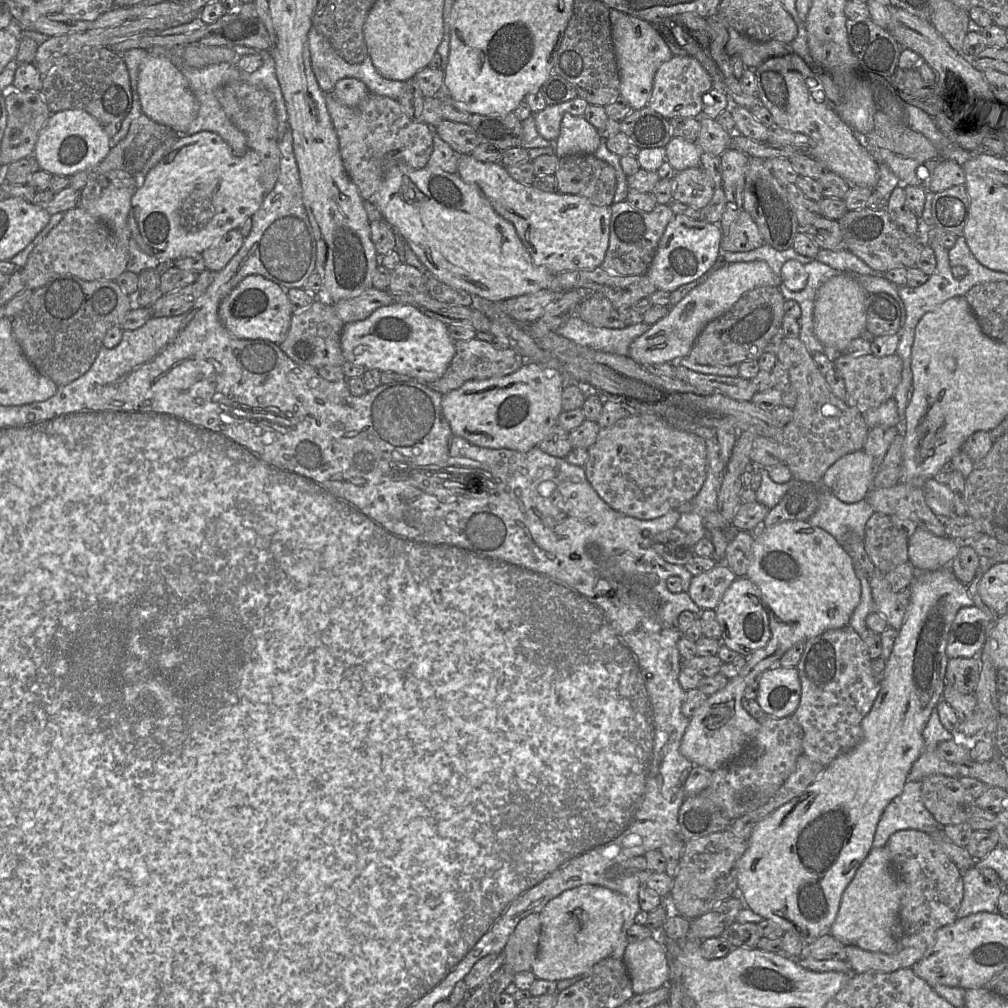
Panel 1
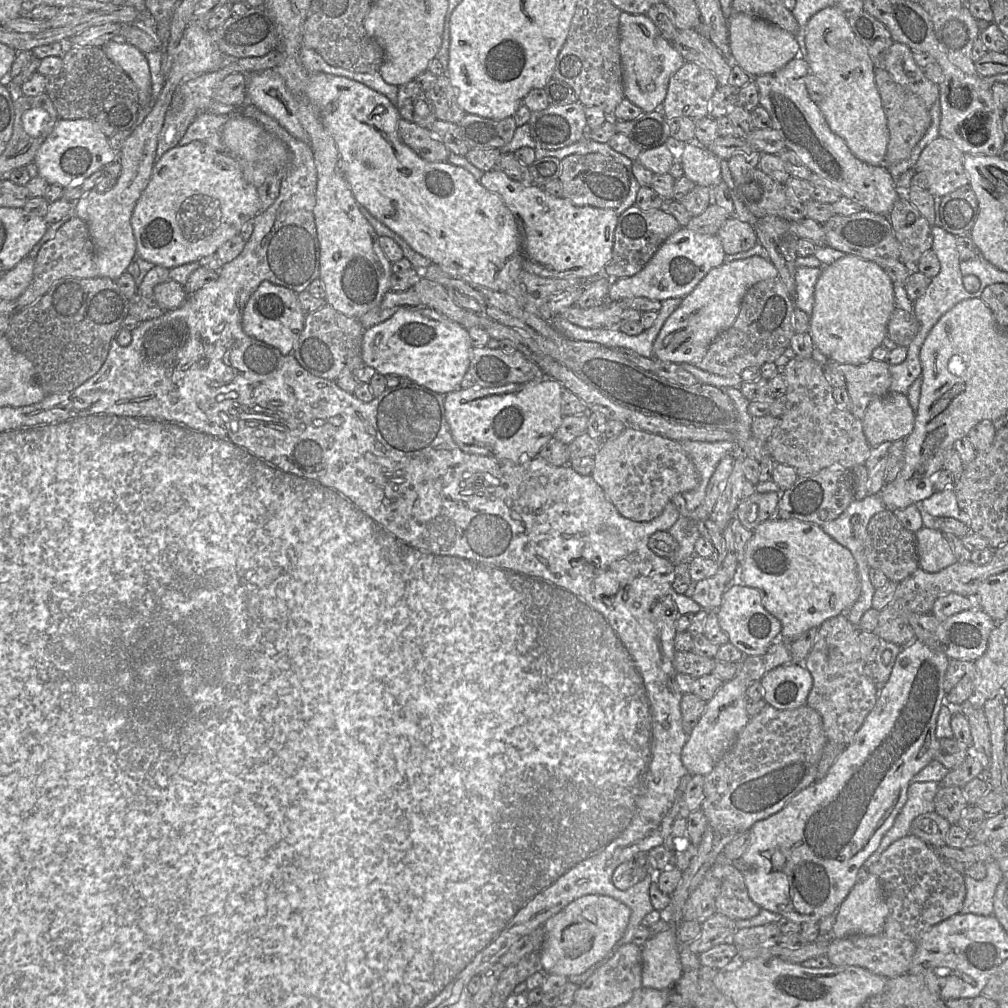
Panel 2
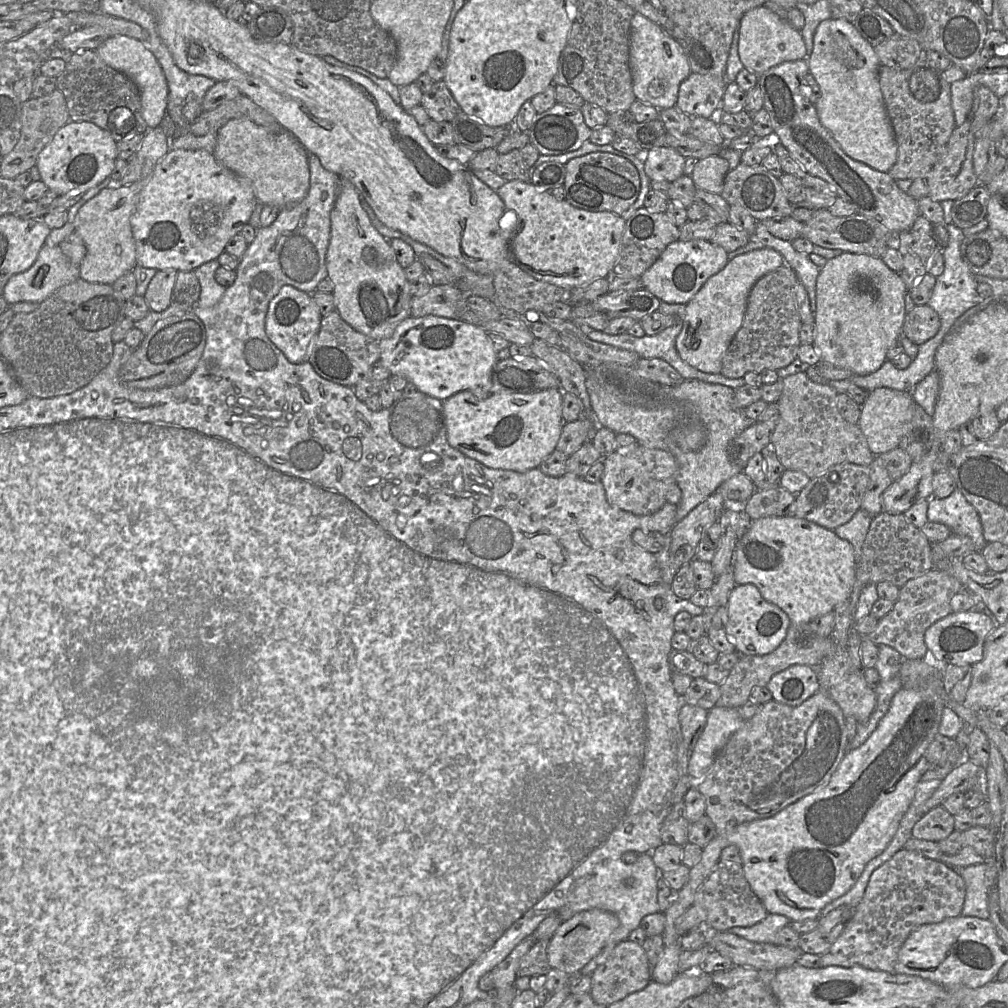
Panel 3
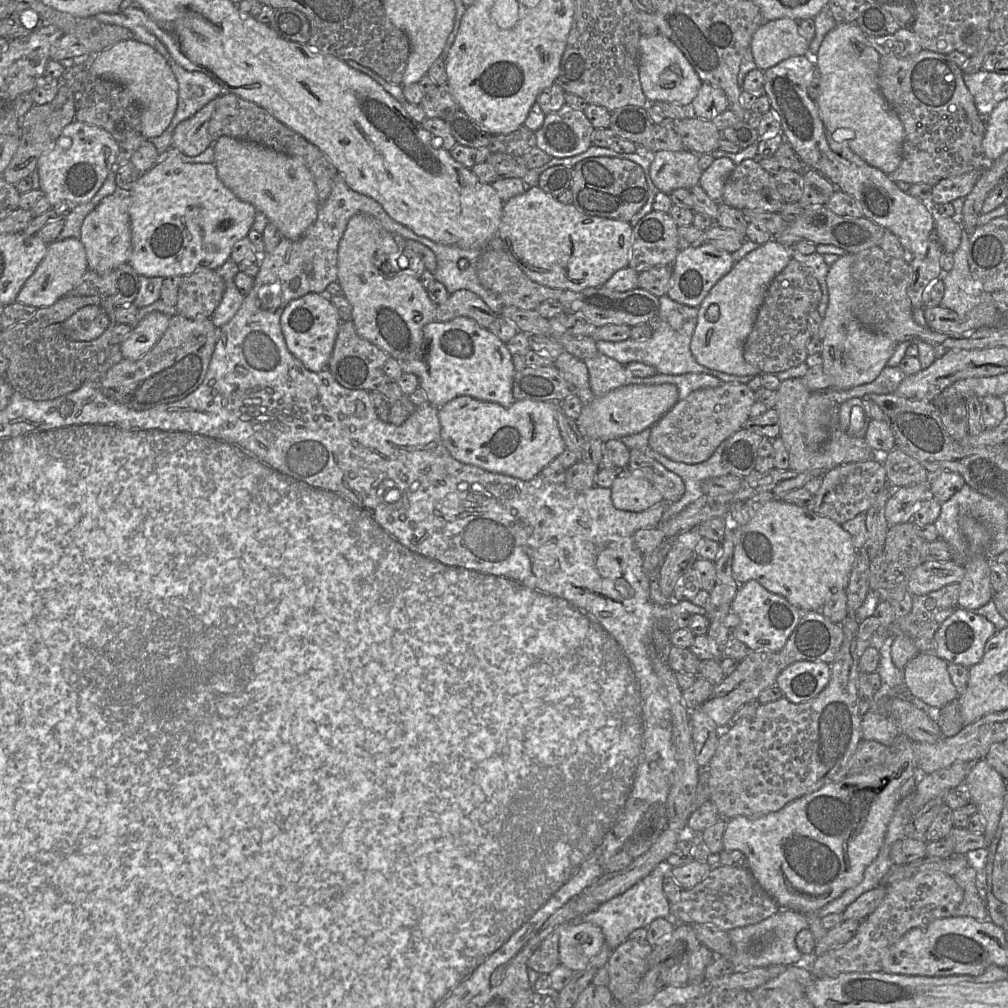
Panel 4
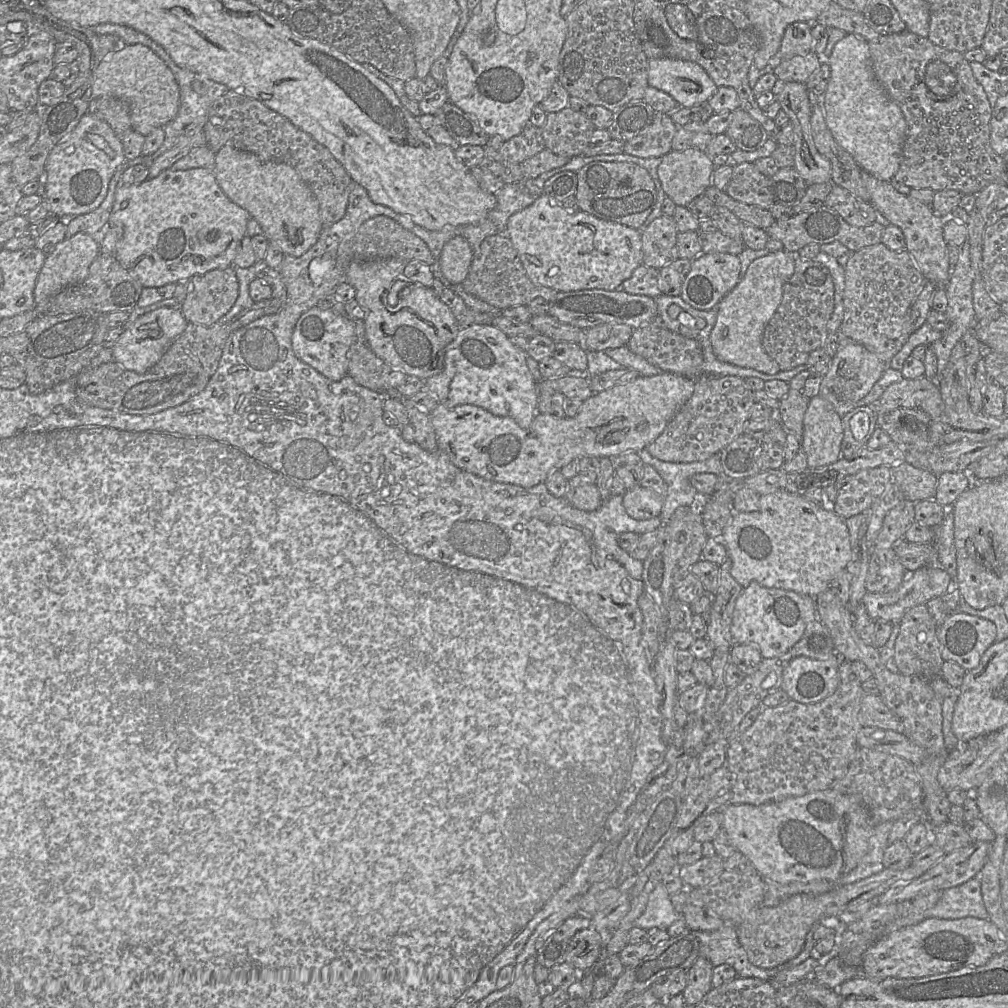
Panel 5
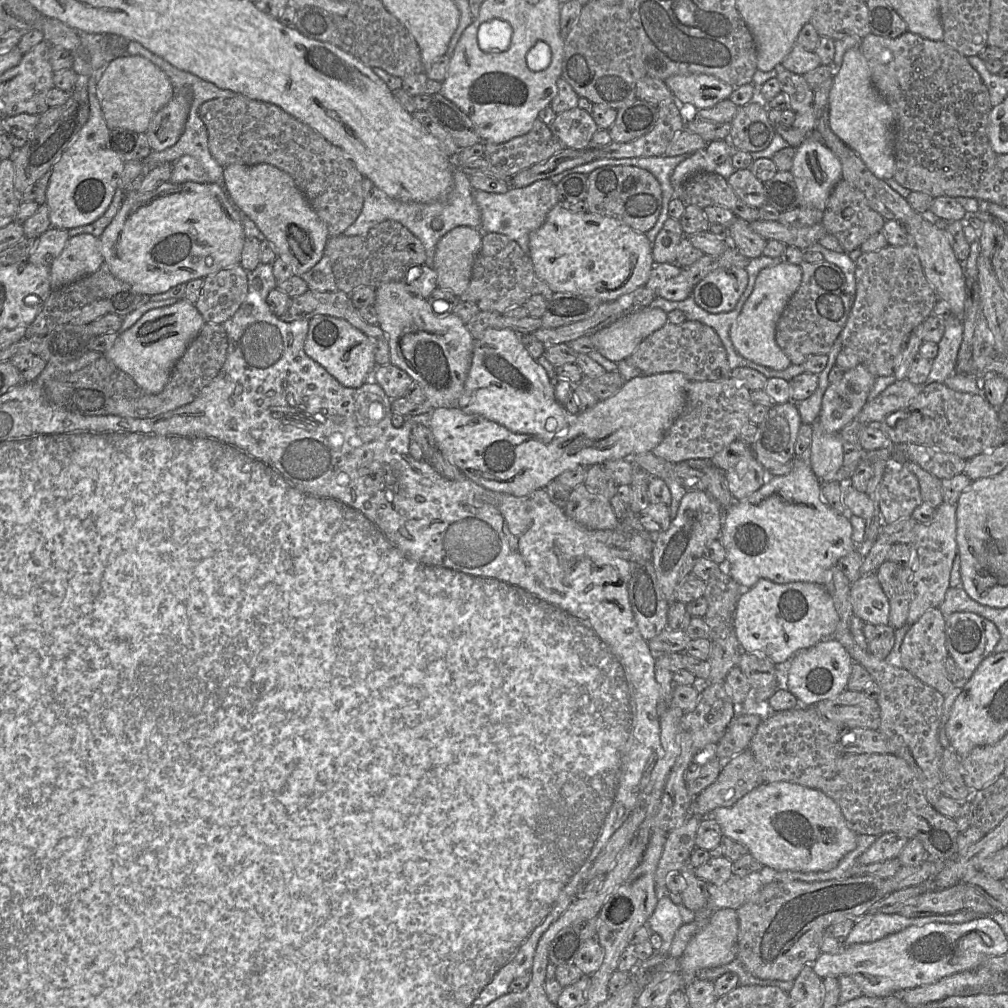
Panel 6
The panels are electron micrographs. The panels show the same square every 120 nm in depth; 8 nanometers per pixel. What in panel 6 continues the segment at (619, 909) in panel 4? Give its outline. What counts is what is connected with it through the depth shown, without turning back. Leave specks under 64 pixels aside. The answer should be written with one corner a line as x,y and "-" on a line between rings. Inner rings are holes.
665,894
659,898
646,925
652,933
658,934
663,940
661,949
656,952
669,954
673,938
677,930
683,925
678,906

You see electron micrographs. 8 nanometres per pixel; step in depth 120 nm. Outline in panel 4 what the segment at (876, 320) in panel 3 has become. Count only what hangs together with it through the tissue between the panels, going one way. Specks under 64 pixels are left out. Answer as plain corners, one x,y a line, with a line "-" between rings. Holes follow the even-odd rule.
855,254
840,256
826,277
829,302
822,321
823,369
832,378
833,388
848,390
873,382
887,366
897,343
884,334
863,327
852,312
853,285
851,267

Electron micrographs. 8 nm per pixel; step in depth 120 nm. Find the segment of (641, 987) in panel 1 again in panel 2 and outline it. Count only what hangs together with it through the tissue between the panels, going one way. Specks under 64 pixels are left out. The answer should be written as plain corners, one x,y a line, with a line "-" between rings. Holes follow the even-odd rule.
671,928
659,932
654,937
647,939
641,947
642,956
642,987
655,990
666,990
679,978
683,971
679,958
679,944
677,943
676,935
671,931

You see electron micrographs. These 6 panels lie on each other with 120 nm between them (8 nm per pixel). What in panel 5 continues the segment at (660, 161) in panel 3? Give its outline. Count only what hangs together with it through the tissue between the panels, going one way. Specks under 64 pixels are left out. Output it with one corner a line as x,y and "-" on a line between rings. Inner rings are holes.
696,148
671,150
664,155
657,174
667,197
685,206
712,185
715,166
705,151

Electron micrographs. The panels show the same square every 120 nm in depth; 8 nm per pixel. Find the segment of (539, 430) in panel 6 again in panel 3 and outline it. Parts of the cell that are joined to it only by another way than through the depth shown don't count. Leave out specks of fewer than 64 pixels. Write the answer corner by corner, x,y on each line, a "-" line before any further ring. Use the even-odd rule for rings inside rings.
435,315
408,317
394,330
391,336
377,341
381,362
391,375
405,377
419,391
441,401
460,391
471,391
483,399
492,393
492,371
497,363
498,352
495,350
488,332
480,326
460,319

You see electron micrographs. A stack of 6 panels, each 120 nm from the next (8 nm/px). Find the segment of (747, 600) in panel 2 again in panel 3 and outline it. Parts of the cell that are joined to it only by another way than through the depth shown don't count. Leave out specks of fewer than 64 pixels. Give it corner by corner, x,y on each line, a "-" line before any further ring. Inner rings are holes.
754,584
736,585
728,597
727,621
723,625
739,655
766,655
784,640
791,625
788,615
773,603
765,600

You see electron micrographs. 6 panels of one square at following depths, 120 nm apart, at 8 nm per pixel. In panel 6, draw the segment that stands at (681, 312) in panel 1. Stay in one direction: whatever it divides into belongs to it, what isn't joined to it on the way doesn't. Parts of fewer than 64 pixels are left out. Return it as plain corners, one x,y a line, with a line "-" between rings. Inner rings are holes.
782,262
760,271
751,295
730,329
731,341
741,356
778,371
791,365
789,357
777,344
775,334
777,323
789,300
799,288
801,280
802,269
796,264

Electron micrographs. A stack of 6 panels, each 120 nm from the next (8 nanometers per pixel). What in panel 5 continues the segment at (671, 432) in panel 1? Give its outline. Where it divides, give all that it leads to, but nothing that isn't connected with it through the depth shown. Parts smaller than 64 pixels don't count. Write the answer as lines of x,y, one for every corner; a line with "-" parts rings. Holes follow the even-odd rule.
641,485
626,490
622,495
622,503
626,513
636,520
659,517
663,502
662,497

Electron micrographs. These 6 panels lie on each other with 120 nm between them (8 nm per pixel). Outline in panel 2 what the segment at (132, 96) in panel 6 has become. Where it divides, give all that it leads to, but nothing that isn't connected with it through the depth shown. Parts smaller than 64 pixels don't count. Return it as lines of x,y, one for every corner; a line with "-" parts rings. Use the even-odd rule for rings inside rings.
113,39
101,48
135,83
140,105
152,106
151,74
145,53
127,42

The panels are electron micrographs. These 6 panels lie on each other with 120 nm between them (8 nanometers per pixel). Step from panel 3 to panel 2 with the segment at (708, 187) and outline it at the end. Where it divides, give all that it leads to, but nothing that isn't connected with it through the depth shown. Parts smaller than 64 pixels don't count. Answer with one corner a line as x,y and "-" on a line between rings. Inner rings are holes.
697,142
677,143
684,176
696,185
714,187
721,180
721,159

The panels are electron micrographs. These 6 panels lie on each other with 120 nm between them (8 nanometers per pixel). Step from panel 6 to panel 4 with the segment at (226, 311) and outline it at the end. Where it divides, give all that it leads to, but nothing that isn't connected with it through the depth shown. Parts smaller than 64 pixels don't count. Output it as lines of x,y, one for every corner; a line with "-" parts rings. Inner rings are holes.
213,269
183,276
176,303
177,313
189,318
210,318
225,291
223,278

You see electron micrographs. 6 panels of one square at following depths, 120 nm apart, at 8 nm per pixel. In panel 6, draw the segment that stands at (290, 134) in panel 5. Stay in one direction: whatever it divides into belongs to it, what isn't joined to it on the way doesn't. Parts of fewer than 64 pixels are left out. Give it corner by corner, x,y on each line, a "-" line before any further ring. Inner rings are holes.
236,94
232,98
205,101
199,106
198,114
208,131
209,151
220,166
270,164
288,173
324,223
330,237
343,234
360,215
364,202
362,182
365,177
353,160
342,148
332,144
280,107

